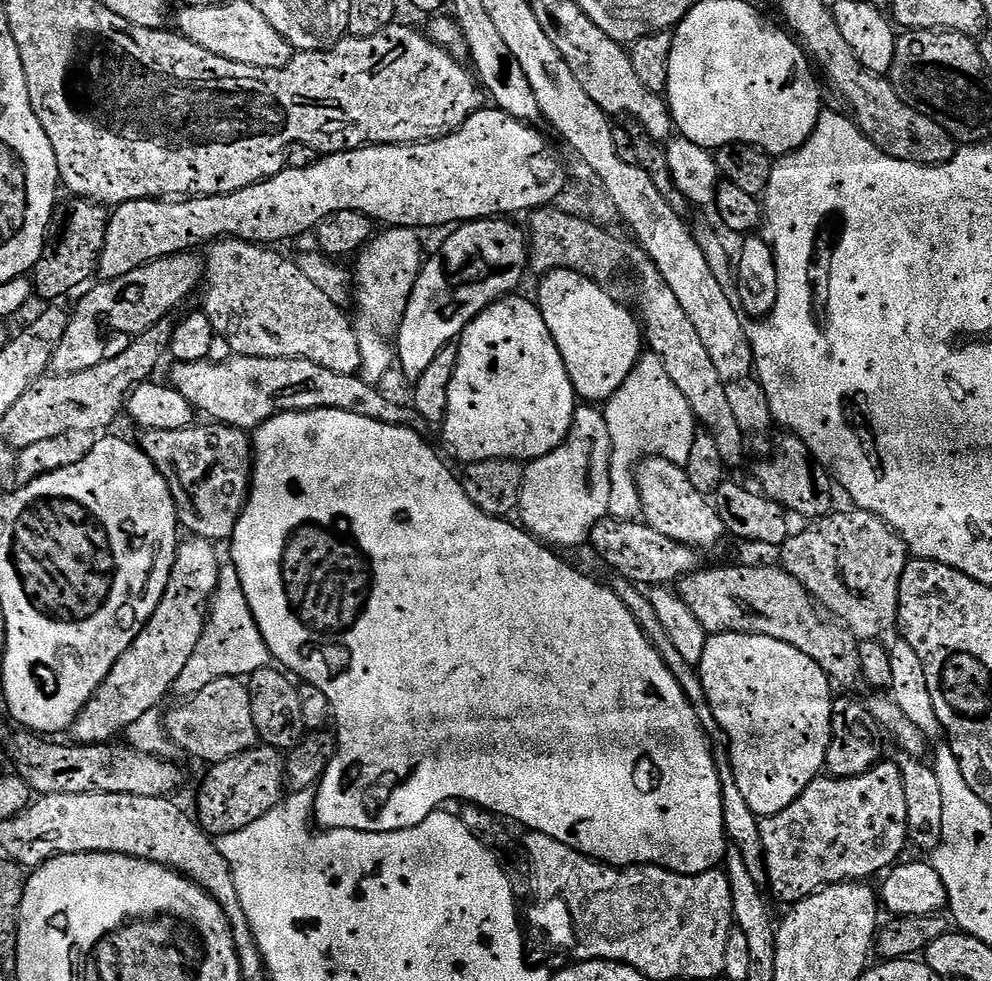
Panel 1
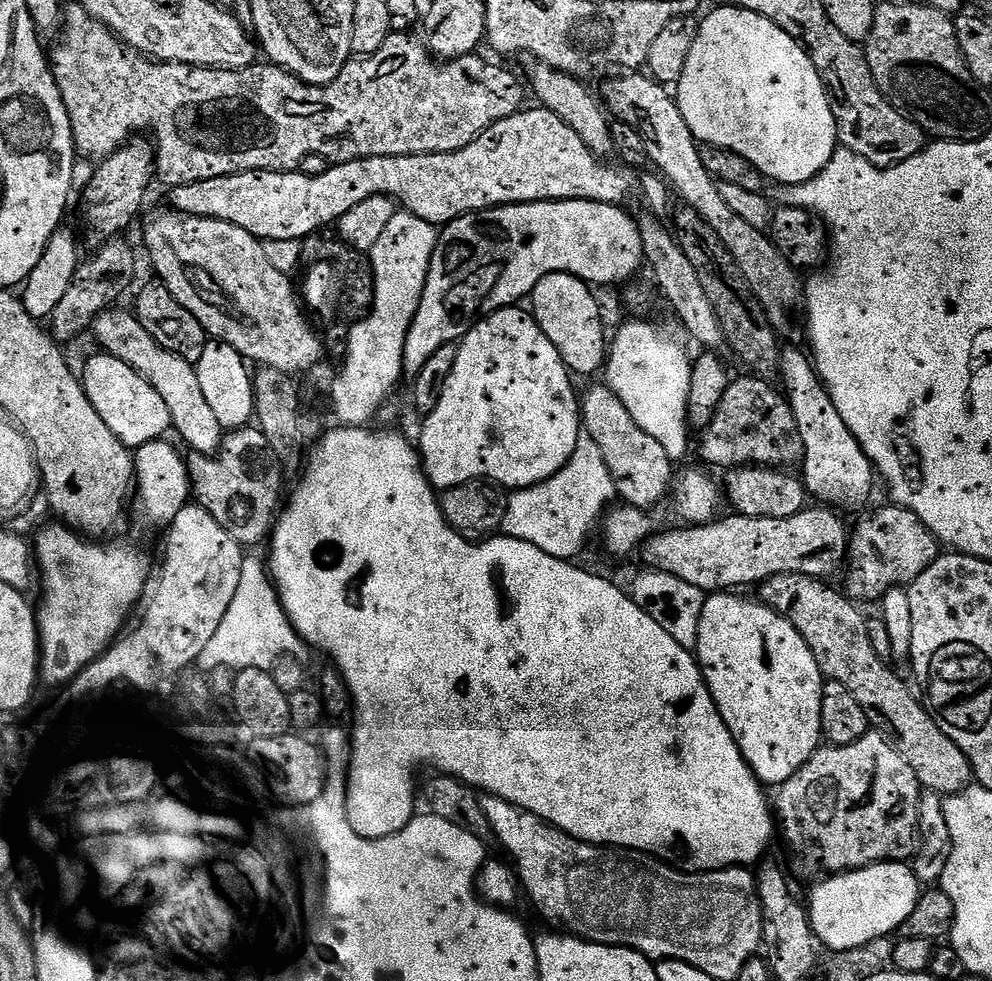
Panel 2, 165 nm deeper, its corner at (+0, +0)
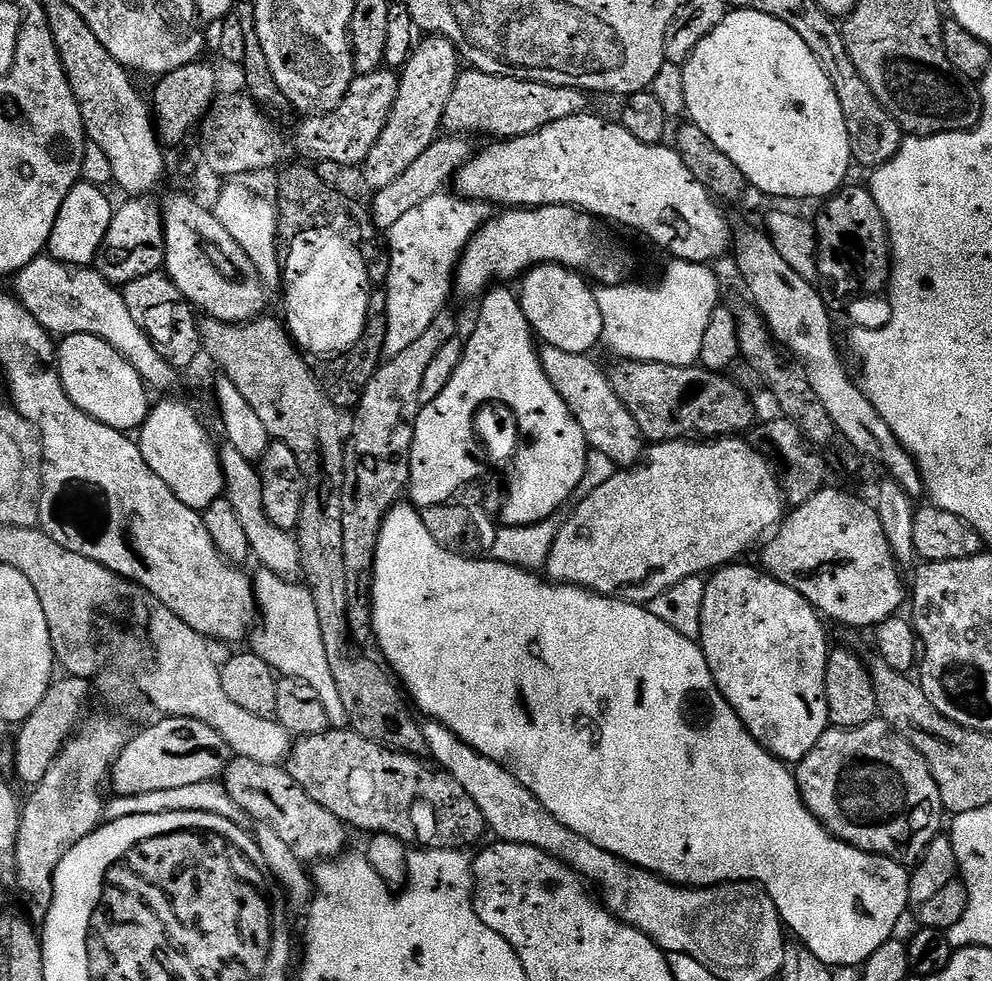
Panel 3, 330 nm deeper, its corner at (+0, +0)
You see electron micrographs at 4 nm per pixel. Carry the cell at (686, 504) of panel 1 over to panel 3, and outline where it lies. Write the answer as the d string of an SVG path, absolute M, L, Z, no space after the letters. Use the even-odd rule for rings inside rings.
M544 344L539 349L540 365L550 380L550 386L558 390L562 402L570 410L572 417L582 426L582 434L586 438L589 449L593 452L606 454L610 462L614 462L621 469L631 469L632 465L641 463L642 453L646 444L640 435L636 423L629 411L622 406L622 402L612 389L607 373L591 359L591 355L570 354L558 350L558 346Z

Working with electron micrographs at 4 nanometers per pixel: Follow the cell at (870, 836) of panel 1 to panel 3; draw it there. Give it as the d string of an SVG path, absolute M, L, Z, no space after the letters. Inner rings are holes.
M882 718L857 728L829 726L822 738L818 738L814 750L795 765L794 775L810 815L842 842L871 852L873 856L885 856L896 864L912 866L924 855L935 836L941 835L940 819L945 819L946 813L926 758Z

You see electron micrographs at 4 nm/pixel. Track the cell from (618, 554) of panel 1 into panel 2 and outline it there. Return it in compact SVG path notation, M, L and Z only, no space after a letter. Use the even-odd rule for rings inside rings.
M808 506L803 512L794 514L790 518L721 515L706 524L679 526L680 528L672 528L669 532L657 531L644 541L642 553L644 552L644 560L648 563L645 565L649 569L674 574L674 578L682 578L682 582L690 582L690 586L698 586L698 590L702 590L705 594L740 590L743 584L759 586L778 574L832 578L828 576L834 575L839 568L845 567L849 559L850 543L849 525L844 525L835 514L837 513L828 506Z

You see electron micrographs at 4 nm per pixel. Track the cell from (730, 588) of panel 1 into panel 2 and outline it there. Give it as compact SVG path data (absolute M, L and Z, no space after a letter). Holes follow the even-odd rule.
M778 574L759 585L758 599L779 616L785 616L794 630L806 638L821 672L828 680L842 682L854 694L858 706L866 710L869 725L888 737L902 758L906 758L921 789L939 792L944 798L961 792L974 780L966 754L942 734L921 697L908 689L907 682L891 668L893 665L878 656L870 642L865 614L856 609L859 607L841 589L840 593L828 584L831 583L814 576Z

